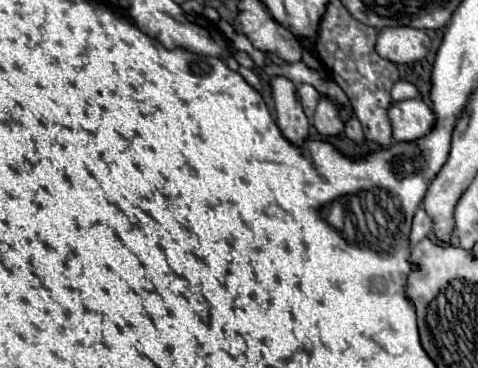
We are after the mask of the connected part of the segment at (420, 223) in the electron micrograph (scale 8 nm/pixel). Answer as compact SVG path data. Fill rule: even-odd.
M420 207L414 215L414 223L412 223L412 233L410 233L410 241L418 243L420 237L430 235L432 231L432 219L428 217L428 213L424 211L424 207Z

